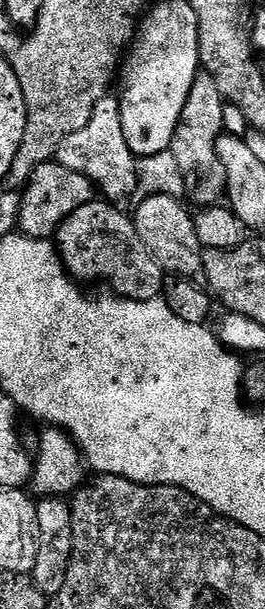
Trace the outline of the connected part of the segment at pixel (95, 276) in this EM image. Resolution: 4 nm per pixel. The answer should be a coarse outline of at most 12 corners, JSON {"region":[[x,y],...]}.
{"region":[[106,200],[76,208],[56,249],[79,283],[147,302],[164,271],[133,217]]}

